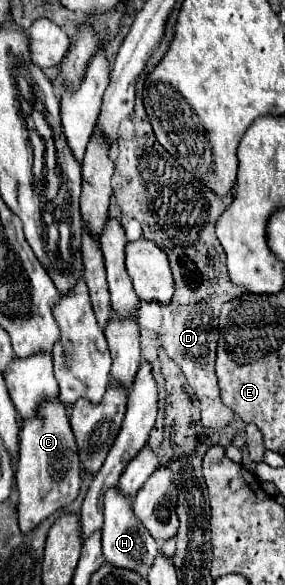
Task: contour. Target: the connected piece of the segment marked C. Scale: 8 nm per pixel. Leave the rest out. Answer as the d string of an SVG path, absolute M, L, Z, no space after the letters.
M61 400L45 402L37 418L25 420L19 432L19 460L17 460L17 492L19 492L19 528L31 534L45 518L67 508L81 488L81 462L65 404Z

